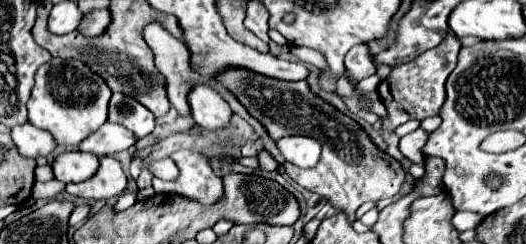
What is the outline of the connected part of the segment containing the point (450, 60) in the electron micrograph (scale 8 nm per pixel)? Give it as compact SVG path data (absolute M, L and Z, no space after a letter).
M449 33L435 49L421 53L415 61L393 67L391 75L379 85L379 95L387 107L387 117L383 123L385 129L395 129L397 125L409 119L421 121L425 117L439 115L439 109L445 103L445 81L449 73L455 69L459 49L461 49L459 39L453 33Z

